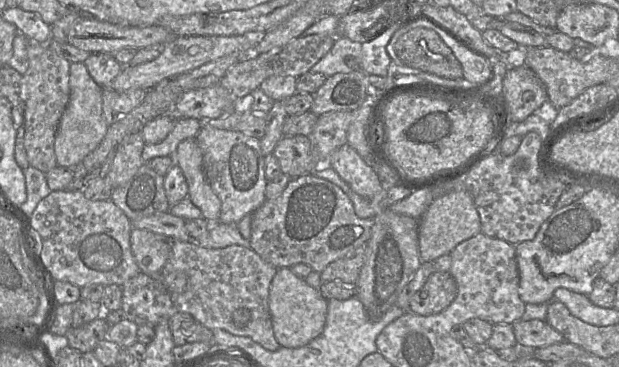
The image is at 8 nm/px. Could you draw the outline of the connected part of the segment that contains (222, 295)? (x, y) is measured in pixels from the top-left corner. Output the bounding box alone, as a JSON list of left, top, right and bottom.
[130,228,281,351]

